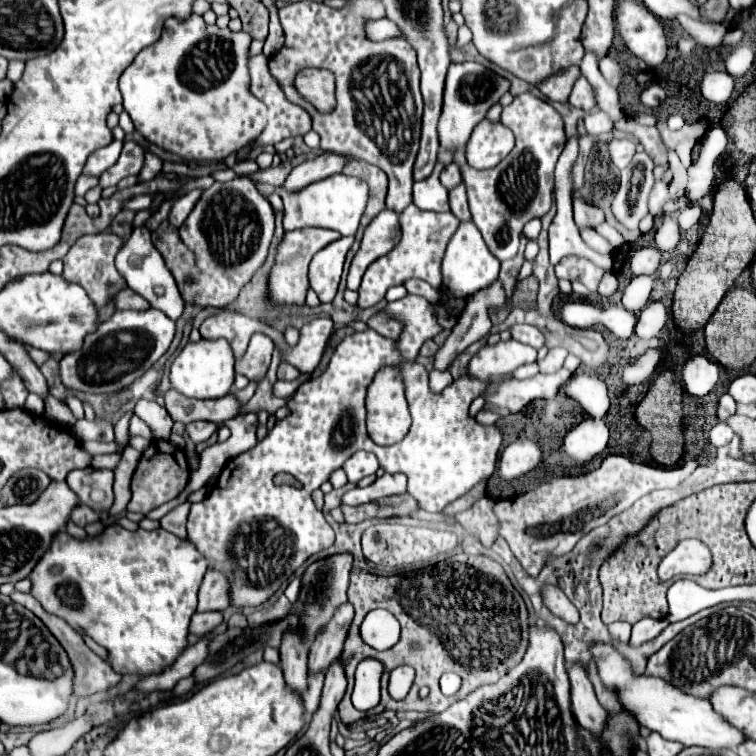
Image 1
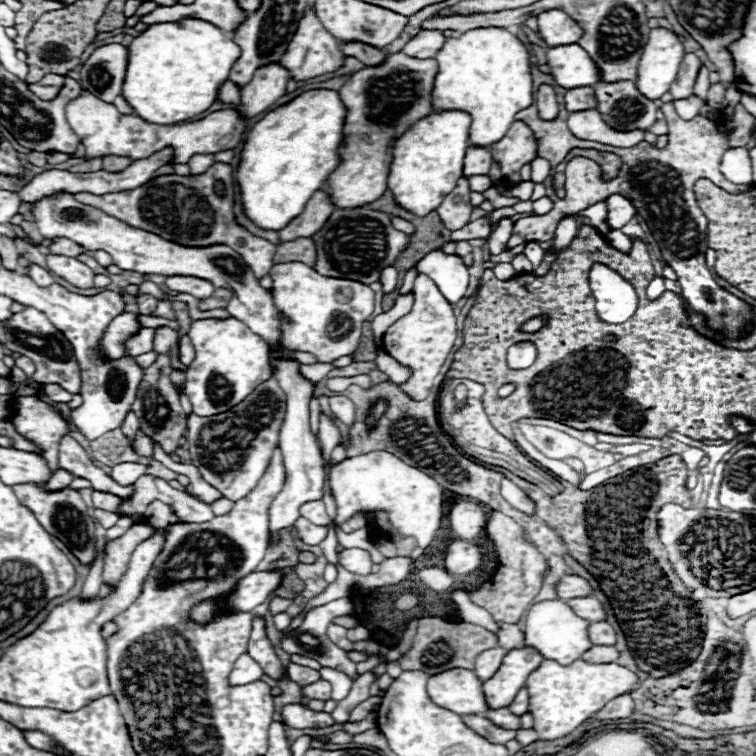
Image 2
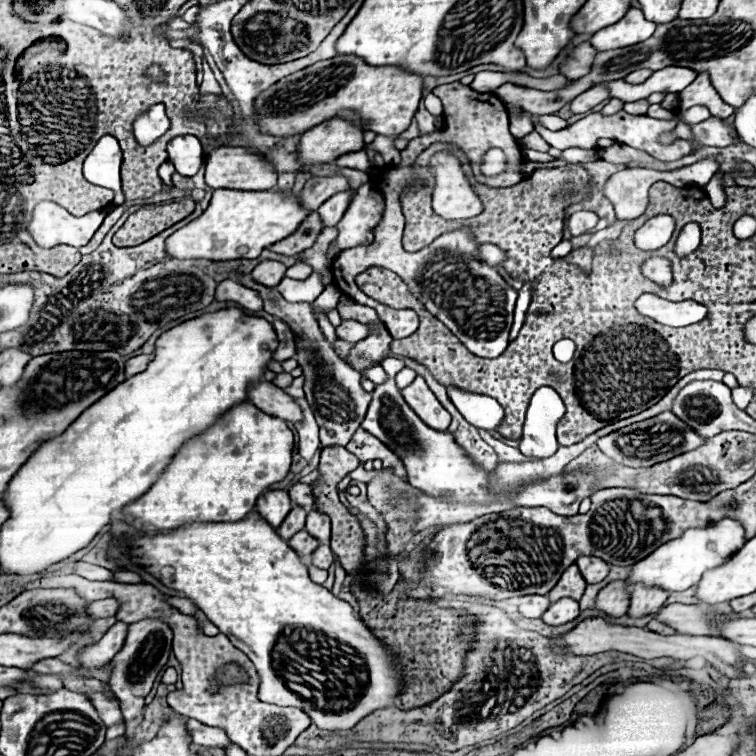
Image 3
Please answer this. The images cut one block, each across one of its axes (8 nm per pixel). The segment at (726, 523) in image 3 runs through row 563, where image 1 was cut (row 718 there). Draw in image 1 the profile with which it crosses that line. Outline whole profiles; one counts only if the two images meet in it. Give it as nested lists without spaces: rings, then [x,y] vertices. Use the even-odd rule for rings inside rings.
[[[594,644],[592,654],[596,658],[602,682],[618,690],[618,696],[624,708],[628,708],[628,712],[636,712],[636,718],[644,728],[658,732],[668,740],[676,740],[684,746],[702,746],[702,748],[714,748],[714,750],[718,748],[734,750],[744,740],[748,740],[738,728],[728,724],[724,716],[720,716],[708,700],[686,696],[678,688],[672,688],[672,684],[666,684],[662,678],[634,676],[628,660],[624,660],[612,646]]]

